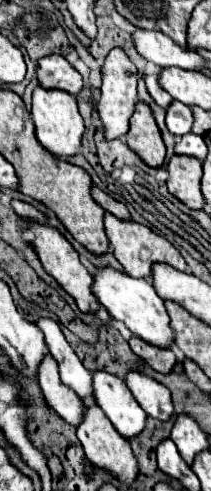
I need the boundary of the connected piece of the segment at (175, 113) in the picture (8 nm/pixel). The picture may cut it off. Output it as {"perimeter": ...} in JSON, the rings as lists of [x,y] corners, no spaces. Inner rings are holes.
{"perimeter":[[[172,102],[166,110],[166,128],[174,136],[184,136],[192,130],[192,110],[182,102]]]}

